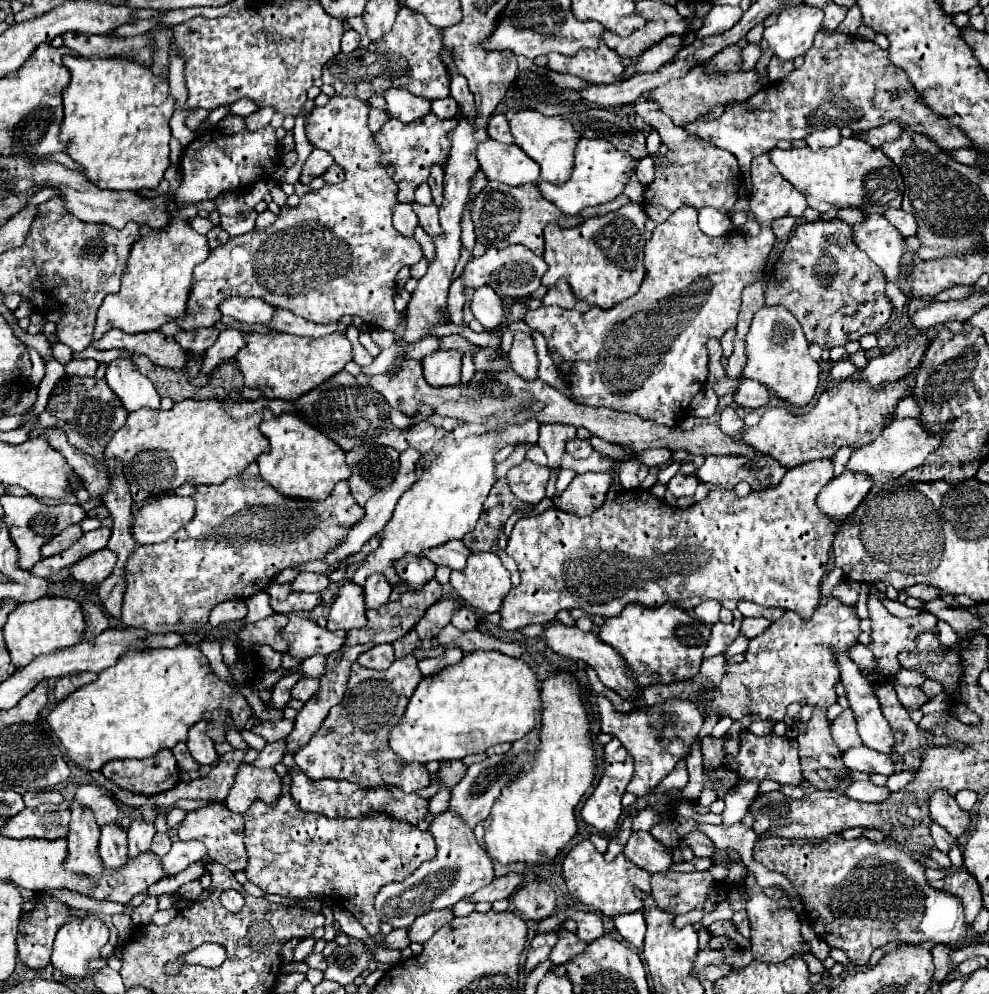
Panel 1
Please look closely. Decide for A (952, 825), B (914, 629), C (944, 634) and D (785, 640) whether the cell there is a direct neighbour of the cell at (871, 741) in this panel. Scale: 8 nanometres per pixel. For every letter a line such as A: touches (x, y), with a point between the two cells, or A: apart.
A: apart
B: touches (865, 676)
C: apart
D: touches (836, 663)

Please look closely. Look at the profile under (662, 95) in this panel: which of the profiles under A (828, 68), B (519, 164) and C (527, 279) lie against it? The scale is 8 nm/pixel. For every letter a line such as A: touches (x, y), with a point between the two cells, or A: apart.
A: touches (747, 100)
B: apart
C: apart

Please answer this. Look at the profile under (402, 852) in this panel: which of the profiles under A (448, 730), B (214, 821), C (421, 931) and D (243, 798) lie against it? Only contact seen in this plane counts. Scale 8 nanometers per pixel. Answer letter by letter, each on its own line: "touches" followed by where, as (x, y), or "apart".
A: apart
B: touches (244, 843)
C: apart
D: touches (266, 803)

